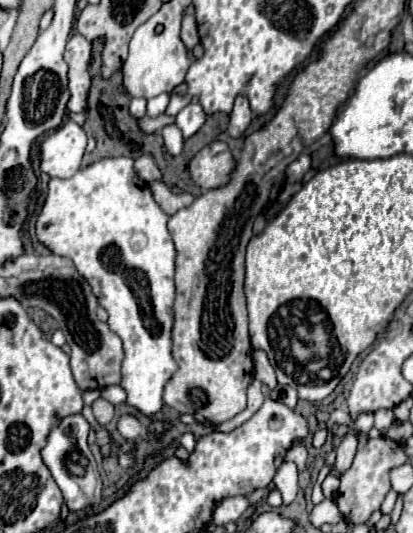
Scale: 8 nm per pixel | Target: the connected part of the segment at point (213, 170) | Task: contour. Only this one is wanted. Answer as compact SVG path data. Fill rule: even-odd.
M211 142L189 164L189 172L193 182L203 190L215 190L229 182L231 172L235 168L235 160L225 142Z

